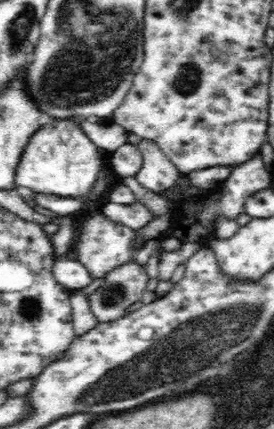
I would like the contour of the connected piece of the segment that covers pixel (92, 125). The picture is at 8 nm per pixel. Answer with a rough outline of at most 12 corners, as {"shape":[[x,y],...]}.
{"shape":[[83,118],[81,127],[106,157],[128,143],[109,120]]}

